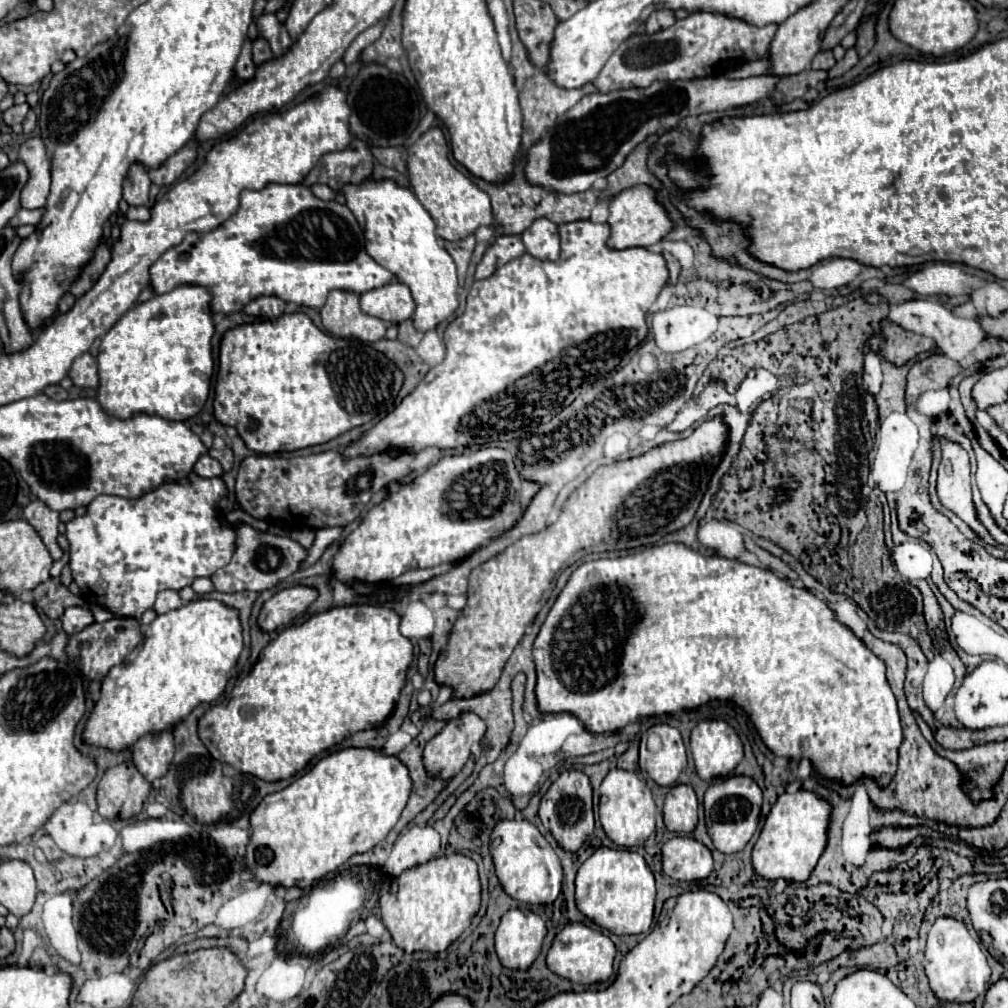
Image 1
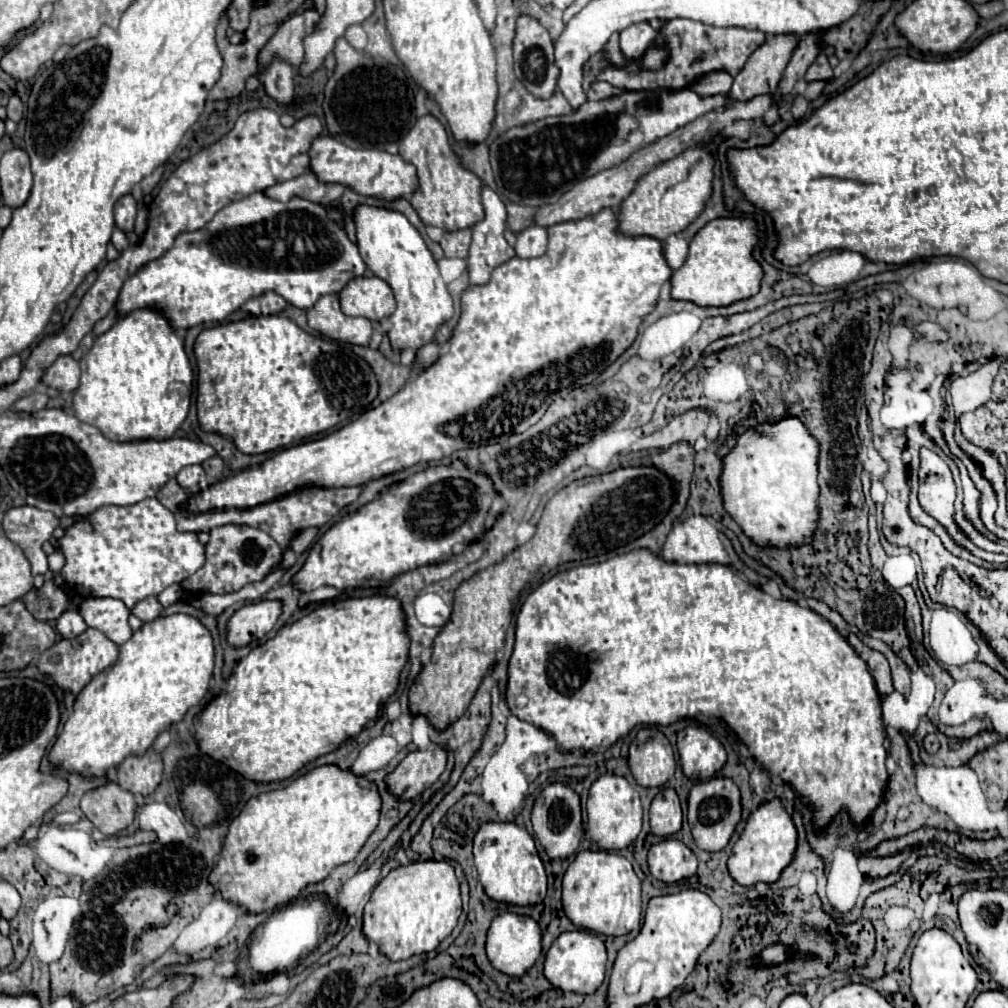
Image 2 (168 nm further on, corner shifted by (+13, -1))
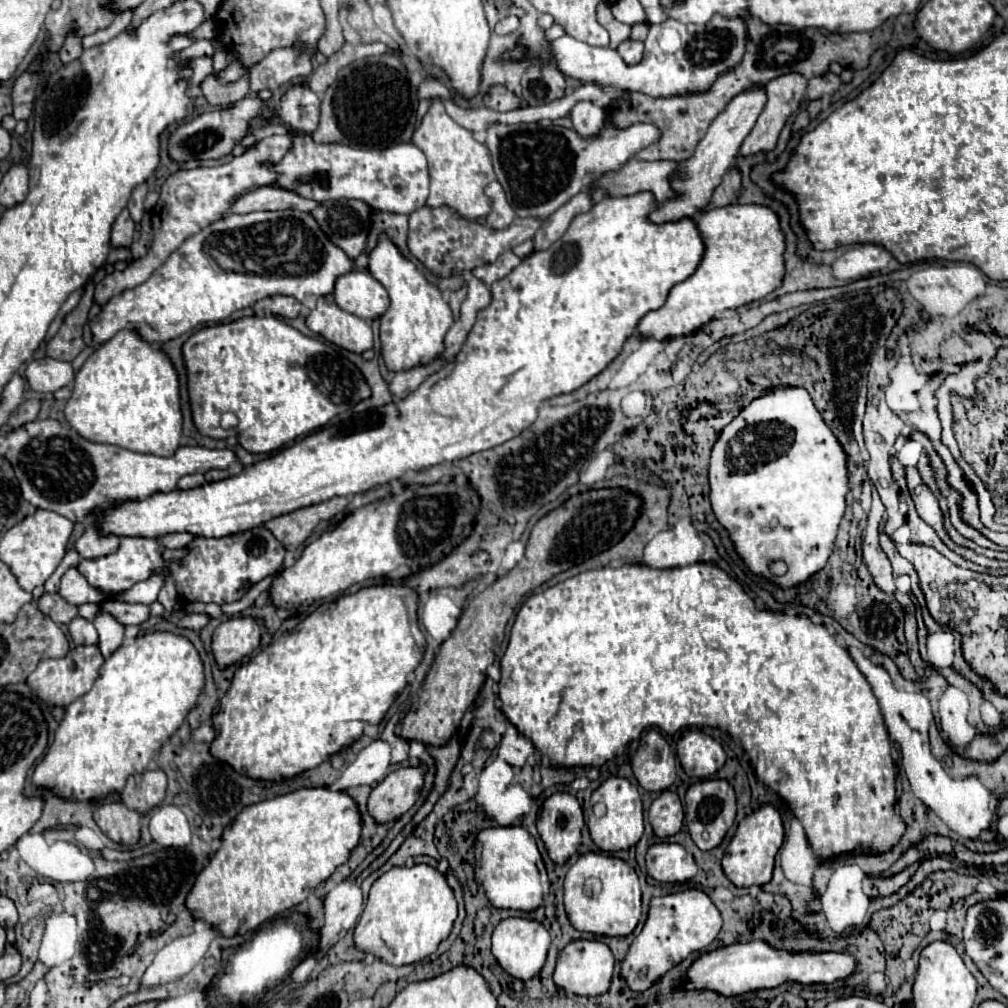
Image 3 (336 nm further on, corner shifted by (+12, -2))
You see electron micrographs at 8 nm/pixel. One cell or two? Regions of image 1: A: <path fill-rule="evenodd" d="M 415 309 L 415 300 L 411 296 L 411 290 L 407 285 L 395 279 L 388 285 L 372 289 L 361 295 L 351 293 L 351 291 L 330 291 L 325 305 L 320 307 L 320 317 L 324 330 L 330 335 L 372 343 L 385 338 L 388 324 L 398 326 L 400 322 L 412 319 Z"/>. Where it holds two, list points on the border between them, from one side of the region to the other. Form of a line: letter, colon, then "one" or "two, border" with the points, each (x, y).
A: two, border (360, 295), (360, 308), (366, 314), (376, 316), (387, 324)

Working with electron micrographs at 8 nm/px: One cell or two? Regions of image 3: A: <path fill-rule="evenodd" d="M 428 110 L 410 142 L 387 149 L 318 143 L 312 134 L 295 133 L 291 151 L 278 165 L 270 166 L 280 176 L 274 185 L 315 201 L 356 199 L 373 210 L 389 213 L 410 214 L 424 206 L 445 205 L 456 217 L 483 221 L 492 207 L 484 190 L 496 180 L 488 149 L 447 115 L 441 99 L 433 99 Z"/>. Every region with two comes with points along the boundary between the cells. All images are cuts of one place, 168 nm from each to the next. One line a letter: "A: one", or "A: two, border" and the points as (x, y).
A: two, border (410, 142), (419, 149), (426, 159), (429, 175), (429, 191), (425, 199), (426, 205)

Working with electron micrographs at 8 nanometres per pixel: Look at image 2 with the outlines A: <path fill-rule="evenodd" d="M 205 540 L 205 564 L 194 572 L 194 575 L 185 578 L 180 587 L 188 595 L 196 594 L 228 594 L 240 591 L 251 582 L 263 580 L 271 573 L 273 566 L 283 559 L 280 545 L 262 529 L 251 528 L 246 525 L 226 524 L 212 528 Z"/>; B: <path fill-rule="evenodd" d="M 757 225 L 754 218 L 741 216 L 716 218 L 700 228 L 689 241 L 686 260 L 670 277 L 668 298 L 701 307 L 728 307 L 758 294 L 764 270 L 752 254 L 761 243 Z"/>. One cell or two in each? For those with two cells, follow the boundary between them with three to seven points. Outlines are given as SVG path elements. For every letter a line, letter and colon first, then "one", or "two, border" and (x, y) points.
A: one
B: one

